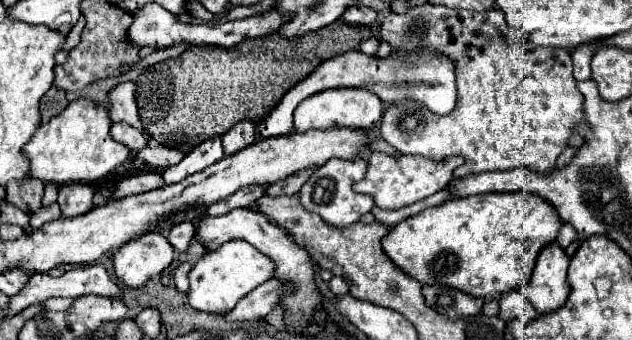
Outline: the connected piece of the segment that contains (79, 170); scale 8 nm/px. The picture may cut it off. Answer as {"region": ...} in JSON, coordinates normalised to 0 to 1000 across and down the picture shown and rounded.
{"region":[[[133,285],[114,297],[82,356],[66,362],[57,379],[57,397],[51,397],[51,409],[38,426],[38,456],[47,468],[51,521],[66,526],[70,538],[89,532],[92,544],[114,532],[158,532],[177,509],[180,491],[193,485],[203,468],[203,450],[203,432],[174,403],[171,321]]]}

